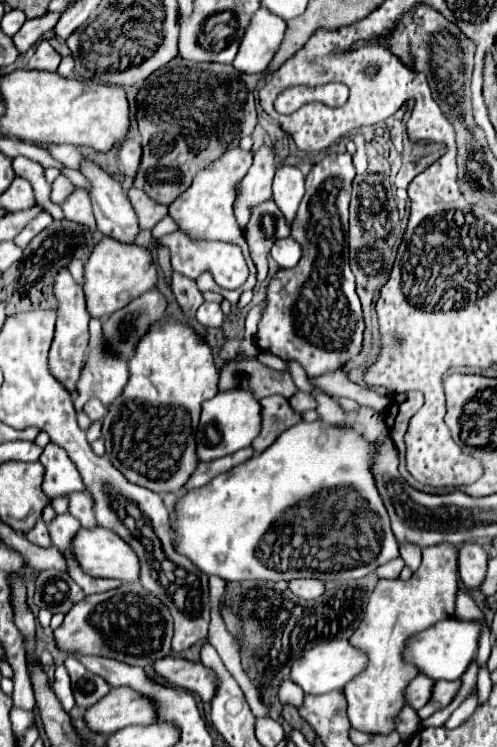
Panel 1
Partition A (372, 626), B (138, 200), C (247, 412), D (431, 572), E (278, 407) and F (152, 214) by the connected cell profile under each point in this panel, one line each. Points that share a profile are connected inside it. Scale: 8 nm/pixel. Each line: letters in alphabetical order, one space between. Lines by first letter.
A D
B F
C
E

